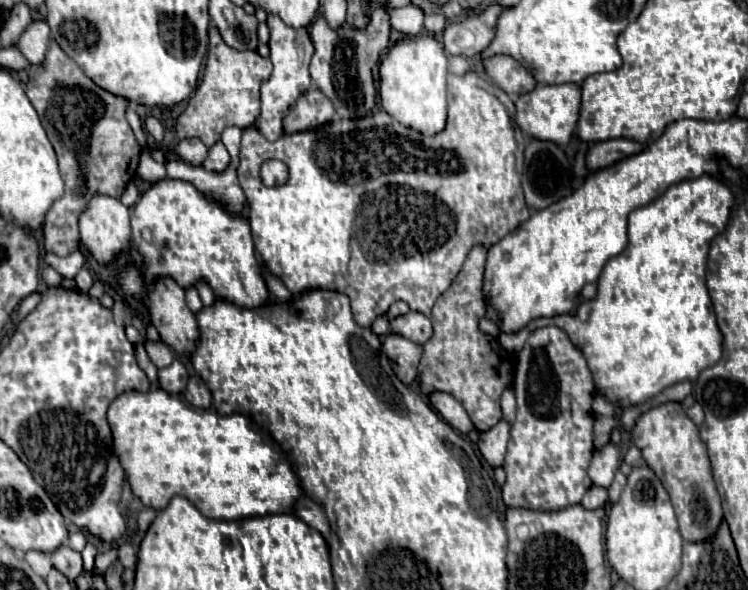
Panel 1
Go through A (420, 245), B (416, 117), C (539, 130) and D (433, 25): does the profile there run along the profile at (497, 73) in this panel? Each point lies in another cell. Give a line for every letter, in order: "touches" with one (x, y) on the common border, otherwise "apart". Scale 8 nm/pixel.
A: touches (490, 80)
B: apart
C: touches (527, 91)
D: apart

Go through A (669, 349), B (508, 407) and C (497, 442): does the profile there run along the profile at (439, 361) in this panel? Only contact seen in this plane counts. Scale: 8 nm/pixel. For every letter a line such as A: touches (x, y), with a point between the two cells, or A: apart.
A: touches (503, 347)
B: touches (499, 400)
C: touches (491, 427)

